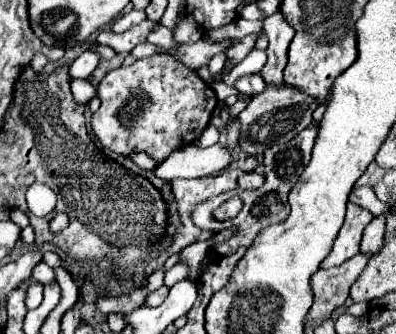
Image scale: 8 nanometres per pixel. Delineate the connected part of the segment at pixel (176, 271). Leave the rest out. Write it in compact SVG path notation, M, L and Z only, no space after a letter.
M177 262L175 266L171 266L171 268L165 272L165 286L173 286L175 282L183 280L187 274L189 274L189 266L187 266L185 262Z

